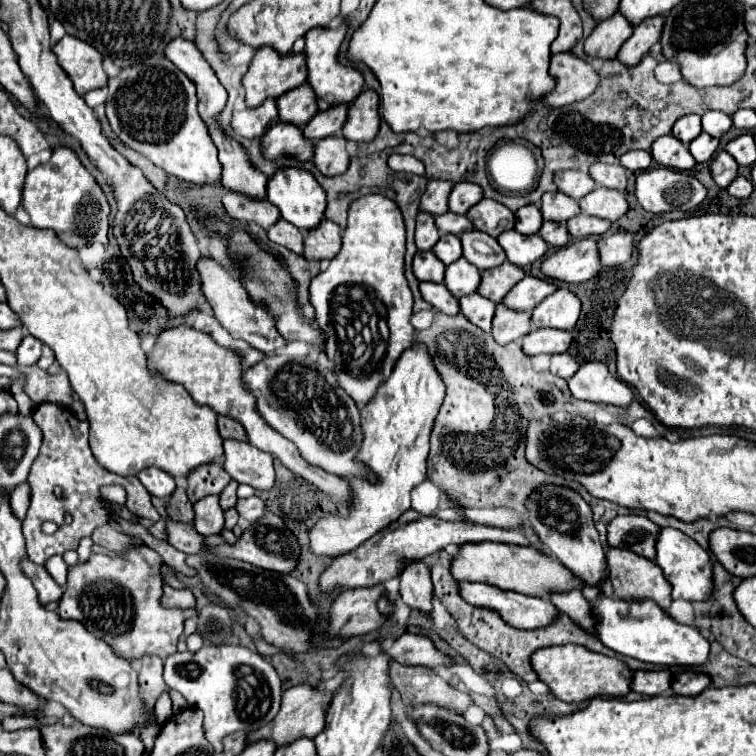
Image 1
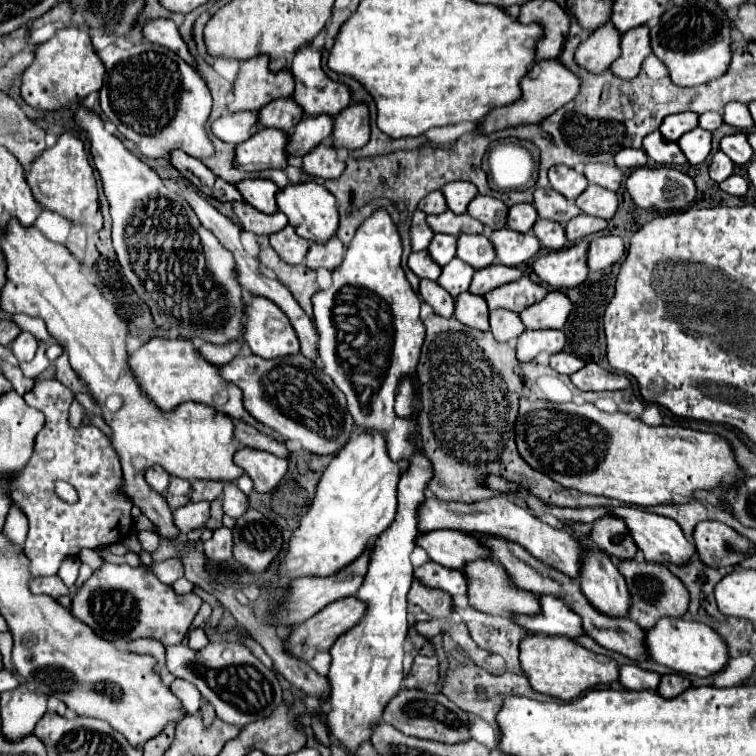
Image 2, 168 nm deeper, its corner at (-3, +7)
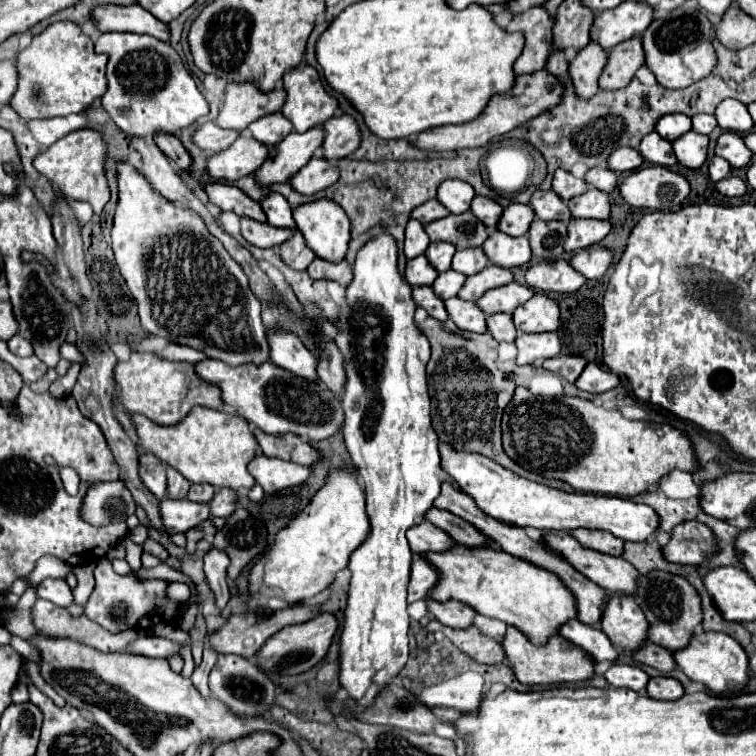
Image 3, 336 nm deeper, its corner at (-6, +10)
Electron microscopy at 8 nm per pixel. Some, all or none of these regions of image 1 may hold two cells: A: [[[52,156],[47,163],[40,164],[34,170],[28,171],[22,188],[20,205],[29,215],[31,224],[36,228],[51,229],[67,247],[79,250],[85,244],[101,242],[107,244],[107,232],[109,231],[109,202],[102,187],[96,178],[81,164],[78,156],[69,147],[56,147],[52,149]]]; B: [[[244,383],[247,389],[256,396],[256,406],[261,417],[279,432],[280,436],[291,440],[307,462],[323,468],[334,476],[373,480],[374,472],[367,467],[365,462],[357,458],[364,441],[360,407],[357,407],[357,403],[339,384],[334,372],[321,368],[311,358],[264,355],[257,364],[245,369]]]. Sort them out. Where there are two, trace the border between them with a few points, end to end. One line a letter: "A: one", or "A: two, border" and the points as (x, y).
A: one
B: one

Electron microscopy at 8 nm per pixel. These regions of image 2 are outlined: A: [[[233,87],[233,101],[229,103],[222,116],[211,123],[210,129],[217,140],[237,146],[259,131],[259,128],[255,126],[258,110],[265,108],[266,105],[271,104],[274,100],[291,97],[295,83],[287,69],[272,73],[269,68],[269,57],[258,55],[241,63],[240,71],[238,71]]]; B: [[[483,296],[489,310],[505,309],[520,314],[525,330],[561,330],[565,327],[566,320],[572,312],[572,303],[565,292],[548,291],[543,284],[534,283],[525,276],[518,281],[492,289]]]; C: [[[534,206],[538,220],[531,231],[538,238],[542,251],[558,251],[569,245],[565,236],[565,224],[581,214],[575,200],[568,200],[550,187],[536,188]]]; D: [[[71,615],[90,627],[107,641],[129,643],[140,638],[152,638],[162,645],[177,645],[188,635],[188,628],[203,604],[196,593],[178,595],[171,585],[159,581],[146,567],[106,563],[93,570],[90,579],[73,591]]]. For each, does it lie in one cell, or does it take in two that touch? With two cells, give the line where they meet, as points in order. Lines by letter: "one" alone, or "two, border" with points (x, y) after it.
A: two, border (226, 111), (241, 111), (256, 112)
B: two, border (549, 292), (534, 302), (519, 313)
C: two, border (538, 218), (553, 220), (564, 226)
D: one

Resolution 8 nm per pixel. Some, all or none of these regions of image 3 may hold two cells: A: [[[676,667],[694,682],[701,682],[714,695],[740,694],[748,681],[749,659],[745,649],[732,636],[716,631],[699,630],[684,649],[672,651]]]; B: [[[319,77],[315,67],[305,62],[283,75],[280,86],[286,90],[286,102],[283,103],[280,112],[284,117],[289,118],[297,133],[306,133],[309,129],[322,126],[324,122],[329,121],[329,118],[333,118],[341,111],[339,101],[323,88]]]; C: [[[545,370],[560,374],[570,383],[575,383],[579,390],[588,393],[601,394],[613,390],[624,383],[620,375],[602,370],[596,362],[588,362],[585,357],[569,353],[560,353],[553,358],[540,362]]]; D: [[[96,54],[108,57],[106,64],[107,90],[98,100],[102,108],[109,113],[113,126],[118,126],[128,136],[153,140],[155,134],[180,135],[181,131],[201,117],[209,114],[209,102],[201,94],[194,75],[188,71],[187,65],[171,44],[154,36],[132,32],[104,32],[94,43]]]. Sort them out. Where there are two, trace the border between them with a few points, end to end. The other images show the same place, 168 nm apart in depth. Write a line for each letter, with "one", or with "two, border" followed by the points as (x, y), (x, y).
A: one
B: one
C: two, border (588, 362), (580, 373), (573, 382)
D: one

